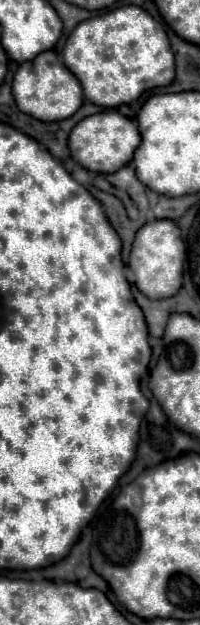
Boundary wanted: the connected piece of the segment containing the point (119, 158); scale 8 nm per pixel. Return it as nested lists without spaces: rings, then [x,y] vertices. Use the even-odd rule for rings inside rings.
[[[102,111],[102,113],[96,113],[96,115],[82,119],[72,129],[70,139],[68,139],[68,147],[70,147],[72,157],[88,171],[114,173],[130,163],[140,141],[142,141],[142,135],[140,135],[134,121],[130,121],[128,117],[124,117],[118,111]]]

